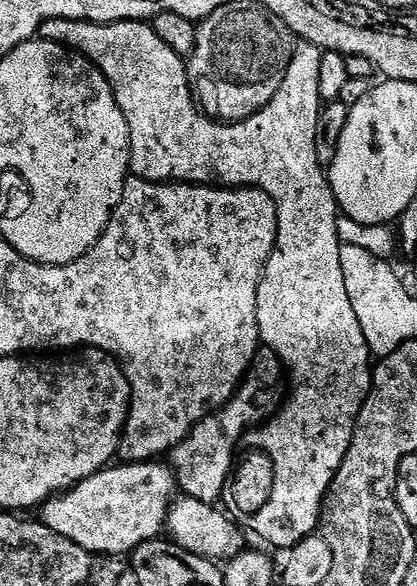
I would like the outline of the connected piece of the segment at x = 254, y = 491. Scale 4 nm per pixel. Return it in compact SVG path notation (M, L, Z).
M48 20L42 26L39 36L40 39L53 40L57 44L66 44L67 47L83 53L107 78L107 82L115 94L115 102L119 102L119 110L123 110L123 118L127 118L129 166L132 175L136 179L150 180L153 184L176 182L178 184L203 184L222 188L261 188L277 203L277 246L273 249L272 256L269 257L267 265L268 278L262 279L259 286L257 321L259 322L261 344L268 351L275 353L277 359L281 361L284 371L287 373L287 380L289 376L289 384L293 387L293 393L290 394L289 401L278 410L277 416L275 412L264 422L250 428L241 437L239 452L240 455L245 455L245 461L242 464L240 461L236 465L231 476L231 483L227 489L227 496L228 499L233 499L233 504L237 507L238 517L236 516L236 519L246 529L249 527L259 539L273 544L274 549L295 546L300 540L306 540L308 536L314 535L318 531L325 496L329 493L331 482L351 446L351 438L355 434L357 419L363 410L365 400L368 398L369 391L373 385L374 371L371 367L371 353L367 346L367 338L363 338L363 326L359 326L359 318L355 318L355 310L351 307L351 298L347 298L347 282L343 282L343 266L339 266L339 250L342 242L337 233L337 221L339 219L337 199L333 197L326 169L323 164L321 168L321 160L317 157L317 123L321 120L321 107L323 107L319 92L319 68L323 53L322 49L315 47L314 44L298 43L293 49L293 57L287 66L283 86L279 86L275 98L271 98L271 102L267 106L263 106L263 110L259 110L246 120L218 122L213 117L206 116L201 111L197 101L193 99L193 91L189 89L189 74L186 61L175 50L171 50L171 46L167 46L167 42L163 42L163 38L159 38L159 34L155 34L155 30L148 23L140 20L120 20L117 24L92 24L90 20Z

